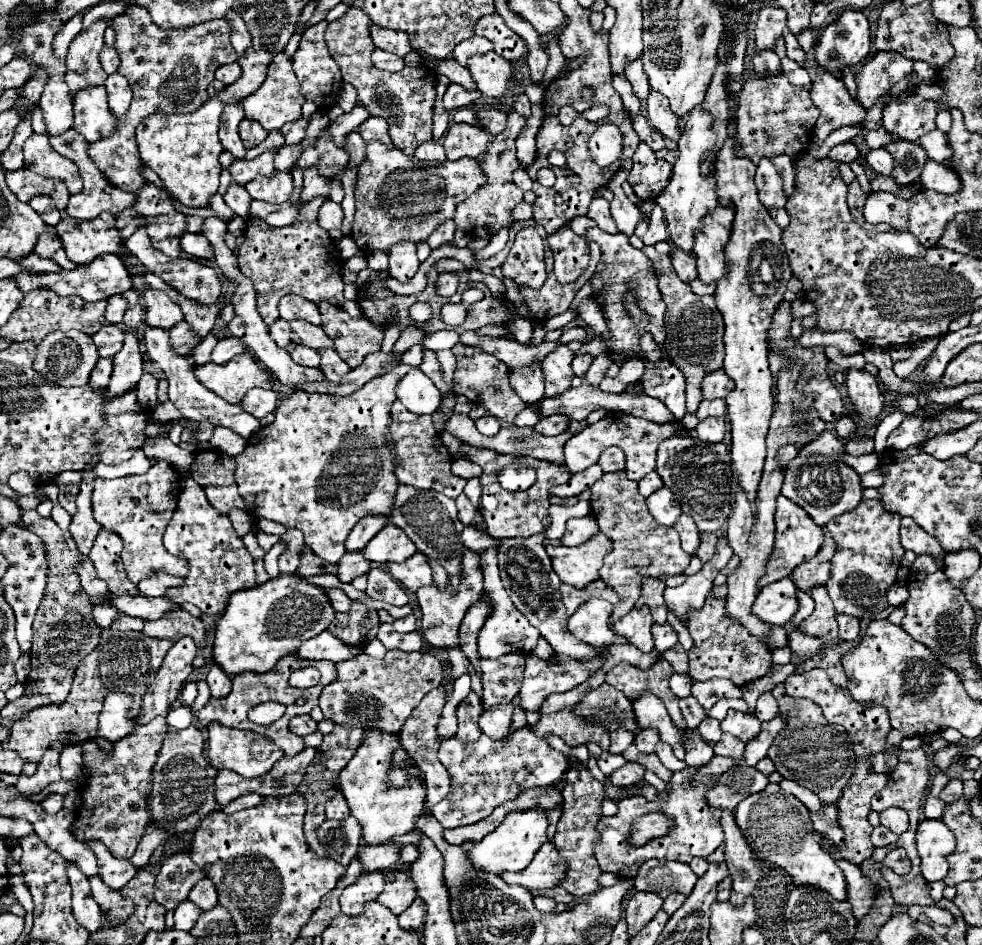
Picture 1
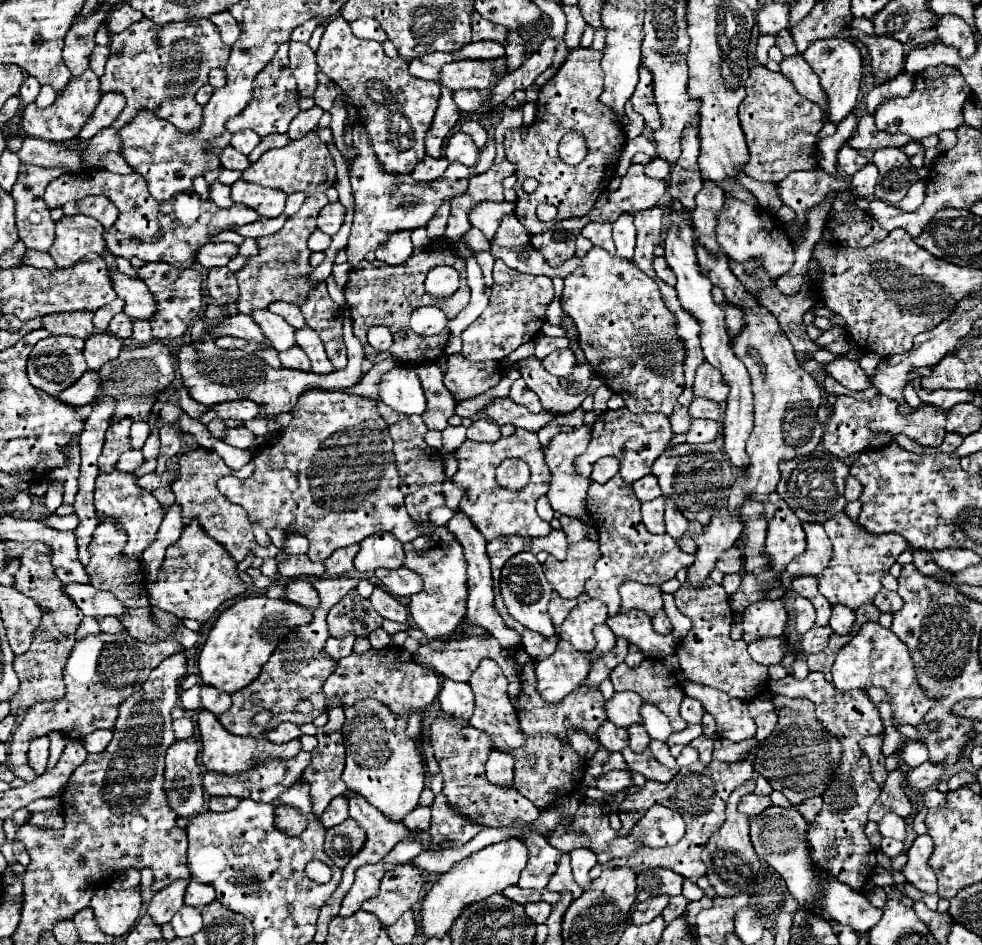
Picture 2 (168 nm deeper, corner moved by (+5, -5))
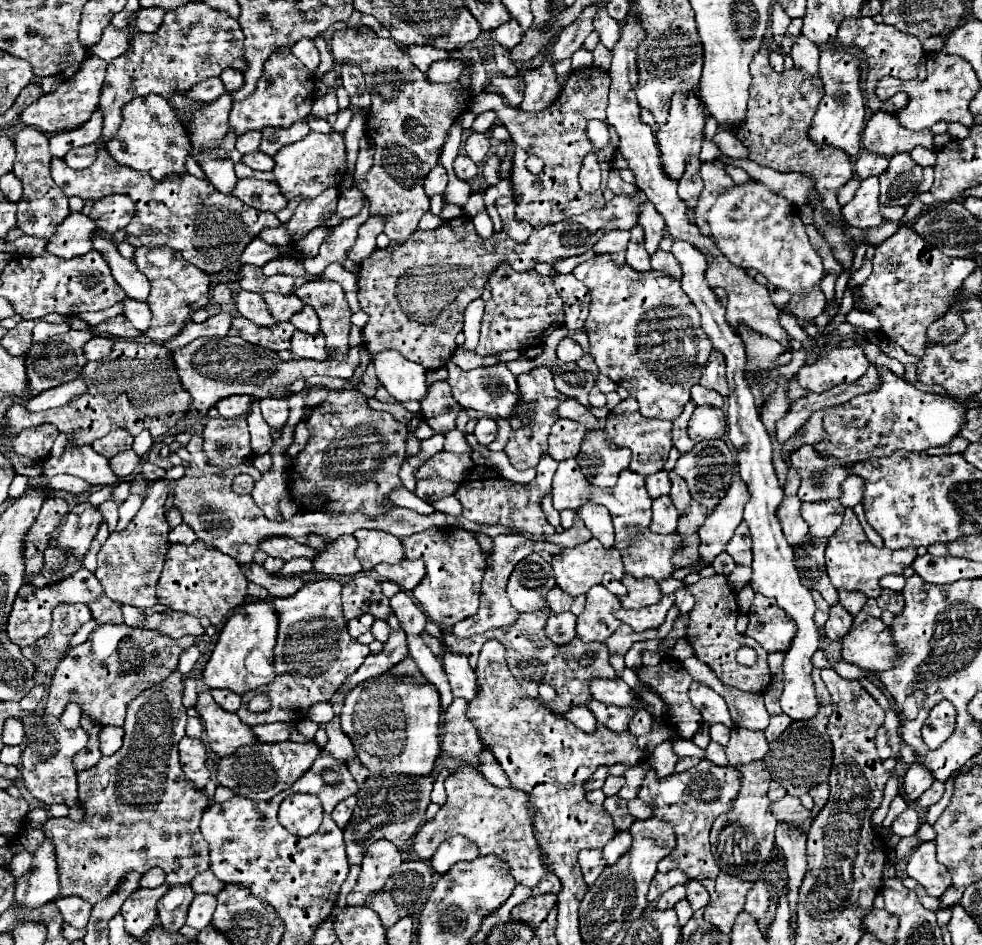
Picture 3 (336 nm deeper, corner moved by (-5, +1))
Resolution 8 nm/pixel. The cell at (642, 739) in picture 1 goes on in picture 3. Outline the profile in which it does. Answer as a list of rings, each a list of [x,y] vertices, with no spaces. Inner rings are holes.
[[[638,710],[634,714],[634,718],[630,720],[630,728],[628,728],[634,736],[644,736],[652,730],[652,714],[648,710]]]

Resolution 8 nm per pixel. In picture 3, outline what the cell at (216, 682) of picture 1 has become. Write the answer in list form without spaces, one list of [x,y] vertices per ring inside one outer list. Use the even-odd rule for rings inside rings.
[[[212,690],[212,696],[216,700],[216,704],[220,708],[224,708],[226,712],[236,712],[240,708],[240,696],[234,692],[226,692],[226,690]]]

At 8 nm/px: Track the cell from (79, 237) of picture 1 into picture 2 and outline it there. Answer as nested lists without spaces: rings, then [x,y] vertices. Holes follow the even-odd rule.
[[[64,216],[60,222],[56,222],[56,238],[50,254],[58,268],[70,268],[86,254],[102,254],[106,250],[102,234],[104,226],[100,226],[100,222],[90,216]]]

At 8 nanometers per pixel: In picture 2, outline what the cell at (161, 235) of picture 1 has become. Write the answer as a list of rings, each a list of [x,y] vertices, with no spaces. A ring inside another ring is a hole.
[[[84,168],[80,174],[62,174],[54,178],[44,192],[44,202],[50,208],[60,208],[70,200],[82,200],[90,194],[108,196],[120,210],[114,226],[104,234],[106,246],[114,256],[140,258],[146,262],[166,262],[178,268],[190,268],[194,256],[208,238],[220,230],[234,230],[234,226],[260,220],[256,210],[232,204],[230,208],[218,208],[212,200],[202,200],[196,192],[182,192],[170,202],[156,202],[148,194],[148,184],[140,174],[112,174],[106,168]]]

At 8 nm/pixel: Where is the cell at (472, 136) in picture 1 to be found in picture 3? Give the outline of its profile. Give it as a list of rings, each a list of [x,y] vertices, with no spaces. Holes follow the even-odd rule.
[[[470,134],[466,144],[464,144],[464,152],[470,160],[474,160],[476,164],[480,164],[488,152],[490,152],[490,146],[492,146],[492,140],[484,134]]]

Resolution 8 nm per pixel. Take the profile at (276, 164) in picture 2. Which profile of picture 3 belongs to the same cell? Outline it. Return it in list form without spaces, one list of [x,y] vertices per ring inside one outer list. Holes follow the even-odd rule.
[[[312,132],[300,140],[294,142],[286,148],[282,148],[276,156],[276,168],[274,168],[274,176],[276,182],[280,184],[280,190],[284,192],[284,196],[296,198],[296,196],[318,196],[322,194],[326,188],[338,186],[348,174],[346,168],[346,146],[344,146],[344,134],[342,132]]]

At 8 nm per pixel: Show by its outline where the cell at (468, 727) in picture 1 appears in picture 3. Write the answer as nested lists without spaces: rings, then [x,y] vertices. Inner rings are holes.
[[[446,648],[444,654],[442,654],[442,664],[444,664],[444,670],[446,670],[448,678],[450,678],[454,698],[472,700],[476,696],[478,686],[476,686],[476,672],[468,664],[468,658],[464,654],[450,652]]]

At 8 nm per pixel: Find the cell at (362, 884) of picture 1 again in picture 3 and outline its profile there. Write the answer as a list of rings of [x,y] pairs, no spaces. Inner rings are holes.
[[[378,840],[374,844],[370,844],[370,848],[366,848],[366,852],[364,852],[362,872],[358,876],[356,886],[348,894],[346,904],[362,906],[366,896],[370,892],[378,892],[384,886],[384,882],[390,878],[392,870],[400,864],[402,864],[402,854],[392,842]]]

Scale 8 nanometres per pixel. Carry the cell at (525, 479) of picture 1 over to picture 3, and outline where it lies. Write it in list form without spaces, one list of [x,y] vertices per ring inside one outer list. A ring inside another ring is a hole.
[[[546,366],[524,372],[524,374],[516,376],[516,380],[518,380],[520,398],[518,398],[518,408],[514,410],[514,416],[510,416],[510,420],[508,420],[514,432],[508,440],[508,444],[504,446],[504,452],[516,470],[528,470],[528,468],[536,468],[538,460],[548,452],[548,434],[550,434],[552,424],[560,418],[558,402],[564,396],[554,388],[552,374]]]

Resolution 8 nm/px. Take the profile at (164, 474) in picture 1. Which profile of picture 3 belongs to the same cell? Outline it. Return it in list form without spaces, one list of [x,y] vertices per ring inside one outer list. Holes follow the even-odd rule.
[[[66,446],[60,458],[50,458],[44,462],[44,474],[72,474],[94,486],[116,486],[120,482],[114,476],[108,460],[94,452],[90,446]]]

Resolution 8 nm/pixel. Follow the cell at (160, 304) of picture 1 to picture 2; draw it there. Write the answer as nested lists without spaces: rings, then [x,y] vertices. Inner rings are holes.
[[[112,274],[112,284],[118,294],[126,302],[124,314],[128,314],[132,320],[152,320],[156,314],[156,300],[152,298],[152,292],[140,278],[130,278],[126,274]]]

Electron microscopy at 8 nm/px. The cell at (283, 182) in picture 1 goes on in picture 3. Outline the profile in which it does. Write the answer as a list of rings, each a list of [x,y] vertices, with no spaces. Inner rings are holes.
[[[256,178],[238,180],[232,194],[240,198],[244,204],[262,212],[278,212],[288,202],[274,182],[256,180]]]

